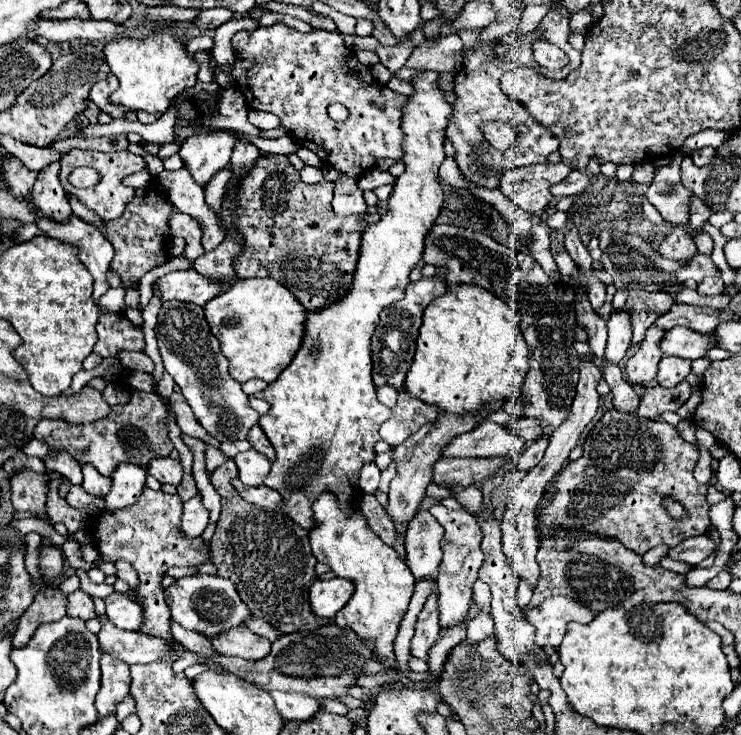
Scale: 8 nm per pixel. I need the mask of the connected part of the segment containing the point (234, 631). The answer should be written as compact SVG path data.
M247 626L231 628L217 638L211 638L211 644L223 656L237 656L243 660L261 660L271 652L271 642Z

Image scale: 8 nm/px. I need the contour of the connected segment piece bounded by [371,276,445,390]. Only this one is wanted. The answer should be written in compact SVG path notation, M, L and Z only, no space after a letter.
M421 278L419 282L411 282L405 290L405 298L397 304L385 308L379 316L379 326L371 338L371 358L373 358L373 382L375 386L393 386L395 390L403 390L403 380L409 370L415 352L415 340L421 326L423 310L437 298L445 294L445 284L435 278Z

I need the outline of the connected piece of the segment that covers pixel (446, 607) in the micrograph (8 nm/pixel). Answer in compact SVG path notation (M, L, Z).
M435 504L429 508L429 512L445 528L445 536L441 540L443 560L441 560L439 576L437 576L437 588L439 588L437 592L439 592L441 626L449 626L449 624L461 622L471 604L471 588L473 588L473 582L477 580L477 572L483 564L483 552L479 548L481 528L477 528L477 520L465 510L449 510L443 504Z

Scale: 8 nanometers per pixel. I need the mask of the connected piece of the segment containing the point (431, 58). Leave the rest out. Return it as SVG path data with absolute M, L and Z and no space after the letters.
M443 36L437 40L423 40L407 60L407 64L395 72L401 80L411 80L417 70L435 70L435 72L457 72L463 64L461 40L457 36Z

